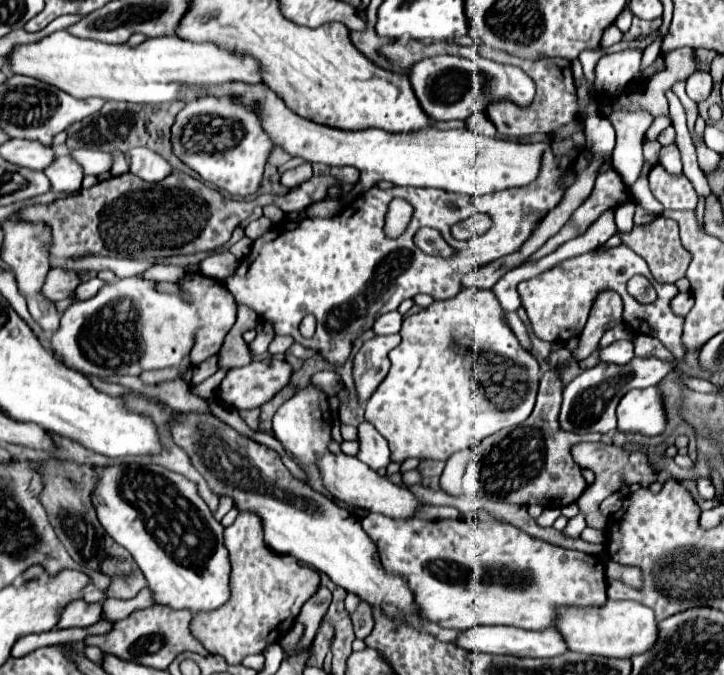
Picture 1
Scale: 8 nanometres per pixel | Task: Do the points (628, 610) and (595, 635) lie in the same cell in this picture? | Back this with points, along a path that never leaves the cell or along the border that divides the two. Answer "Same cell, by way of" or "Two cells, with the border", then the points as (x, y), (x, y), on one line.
Same cell, by way of (620, 619)

